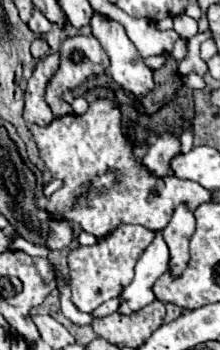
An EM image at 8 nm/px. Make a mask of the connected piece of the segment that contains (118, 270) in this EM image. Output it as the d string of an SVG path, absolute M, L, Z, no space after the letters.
M123 224L115 232L111 232L103 244L95 246L77 246L69 254L69 270L71 270L71 302L79 312L91 314L99 304L117 298L123 286L133 280L133 268L145 248L153 242L155 232L145 230L143 226Z

